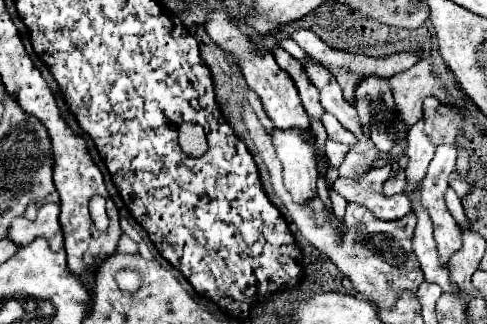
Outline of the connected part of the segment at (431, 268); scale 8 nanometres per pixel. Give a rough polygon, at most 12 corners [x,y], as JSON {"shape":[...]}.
{"shape":[[412,201],[418,219],[412,247],[426,281],[452,291],[438,259],[428,211]]}

